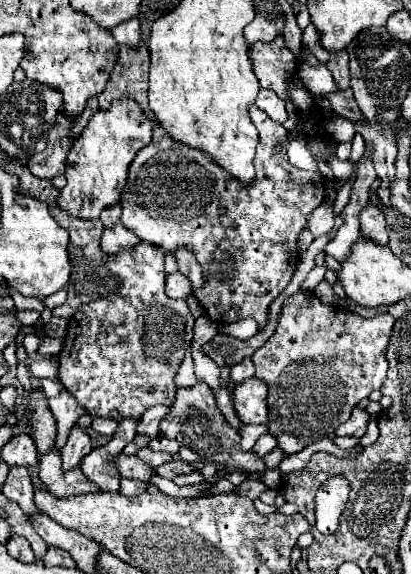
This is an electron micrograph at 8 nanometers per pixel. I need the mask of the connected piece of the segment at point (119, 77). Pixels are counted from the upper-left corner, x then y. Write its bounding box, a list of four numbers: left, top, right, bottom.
[98,43,156,123]

